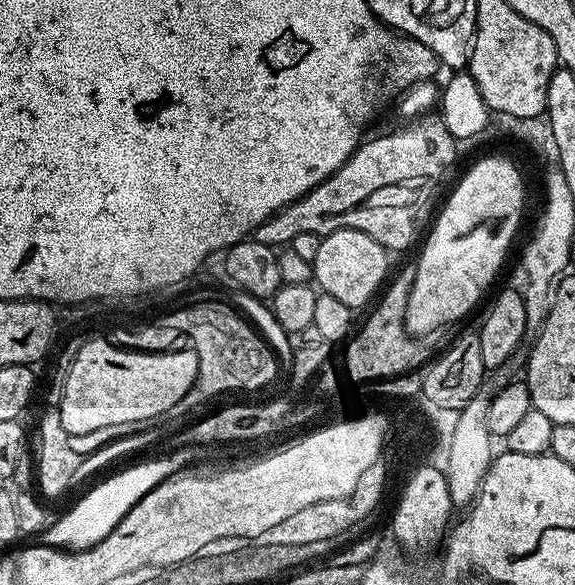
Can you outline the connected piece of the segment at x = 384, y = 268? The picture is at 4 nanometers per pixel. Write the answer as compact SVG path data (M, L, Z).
M338 230L321 239L318 258L312 261L314 280L321 293L338 298L338 302L346 302L346 306L353 310L360 310L372 295L375 297L381 291L386 280L384 275L388 272L388 259L389 253L381 244L374 242L370 234Z

